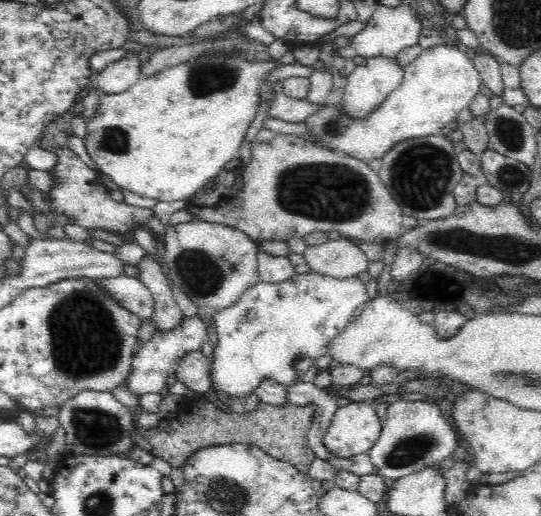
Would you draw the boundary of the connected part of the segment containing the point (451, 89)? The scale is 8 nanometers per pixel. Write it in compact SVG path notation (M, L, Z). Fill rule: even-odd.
M456 41L434 45L431 48L423 49L418 57L407 66L404 66L404 77L399 88L395 88L383 100L383 104L371 112L363 120L355 120L342 111L342 103L337 105L321 104L321 108L305 118L303 122L311 128L312 134L320 141L315 143L332 151L341 151L346 156L369 163L373 159L383 159L383 155L403 139L417 138L420 136L429 136L430 134L441 134L446 131L450 124L453 124L455 117L470 106L470 102L479 94L485 91L481 84L479 71L475 68L473 59L465 53L465 49Z

